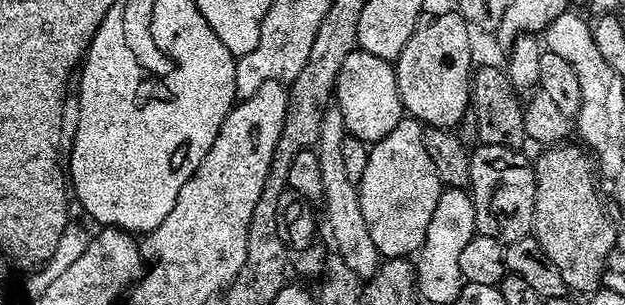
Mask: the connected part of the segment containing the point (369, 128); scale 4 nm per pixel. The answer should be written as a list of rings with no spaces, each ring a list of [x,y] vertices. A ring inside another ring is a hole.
[[[358,47],[347,56],[345,63],[341,63],[333,101],[341,111],[346,132],[368,143],[385,139],[385,135],[389,135],[389,131],[393,131],[393,127],[397,127],[405,115],[394,64],[377,55],[369,55]]]

